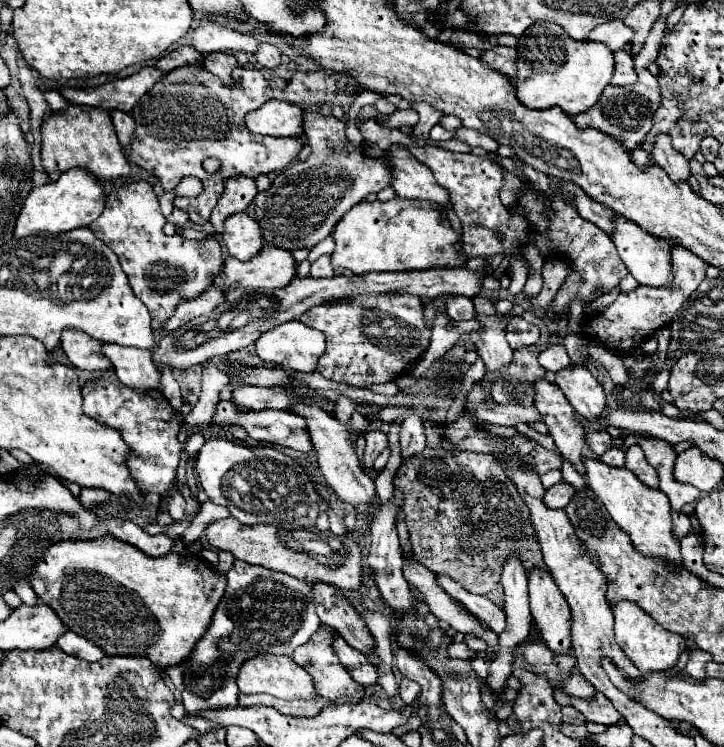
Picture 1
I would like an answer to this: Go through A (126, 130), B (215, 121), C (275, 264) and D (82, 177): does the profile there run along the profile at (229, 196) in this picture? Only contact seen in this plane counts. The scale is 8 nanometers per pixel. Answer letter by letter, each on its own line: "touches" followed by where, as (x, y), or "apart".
A: apart
B: touches (224, 187)
C: apart
D: apart

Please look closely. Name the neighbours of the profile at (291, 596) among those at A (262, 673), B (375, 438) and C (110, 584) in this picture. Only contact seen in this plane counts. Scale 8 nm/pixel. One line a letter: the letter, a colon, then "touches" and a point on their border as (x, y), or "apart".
A: touches (250, 658)
B: apart
C: touches (206, 629)

